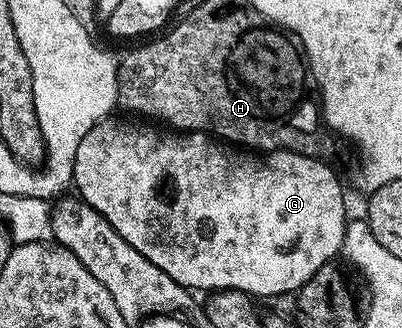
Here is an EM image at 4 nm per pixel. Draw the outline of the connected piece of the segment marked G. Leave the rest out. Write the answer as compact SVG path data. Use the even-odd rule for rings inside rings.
M108 117L97 124L93 129L89 129L89 133L81 141L81 145L77 145L77 157L73 165L73 187L78 198L84 203L88 203L93 209L97 209L97 213L101 213L101 217L105 217L105 221L109 221L109 225L113 225L113 229L117 229L117 233L121 233L121 237L125 237L125 241L129 241L129 245L133 245L133 249L137 249L137 253L141 253L141 257L145 257L149 261L153 261L153 265L157 265L157 269L161 269L165 273L169 273L169 277L173 277L173 281L177 281L182 287L194 289L196 292L210 293L213 291L244 291L252 297L260 297L259 295L287 295L298 292L299 288L313 277L315 273L325 264L332 262L343 250L343 238L345 237L345 229L349 222L349 214L347 215L347 203L343 200L343 187L339 184L339 179L335 176L335 171L327 163L322 163L319 157L315 155L299 155L295 151L268 151L266 153L248 153L243 149L236 149L231 145L224 145L222 142L216 141L212 136L201 132L193 131L190 133L180 133L174 129L160 129L155 125L148 125L143 121L135 121L139 123L126 123L123 119L115 119L116 117Z

